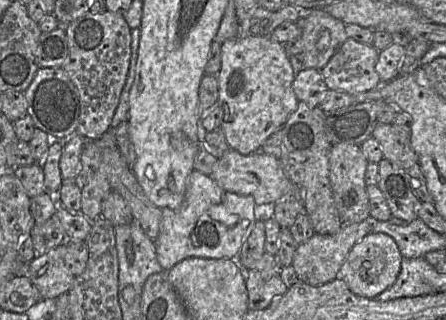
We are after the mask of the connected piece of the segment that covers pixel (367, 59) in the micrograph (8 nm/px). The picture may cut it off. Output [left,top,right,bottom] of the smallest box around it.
[321,37,381,95]

